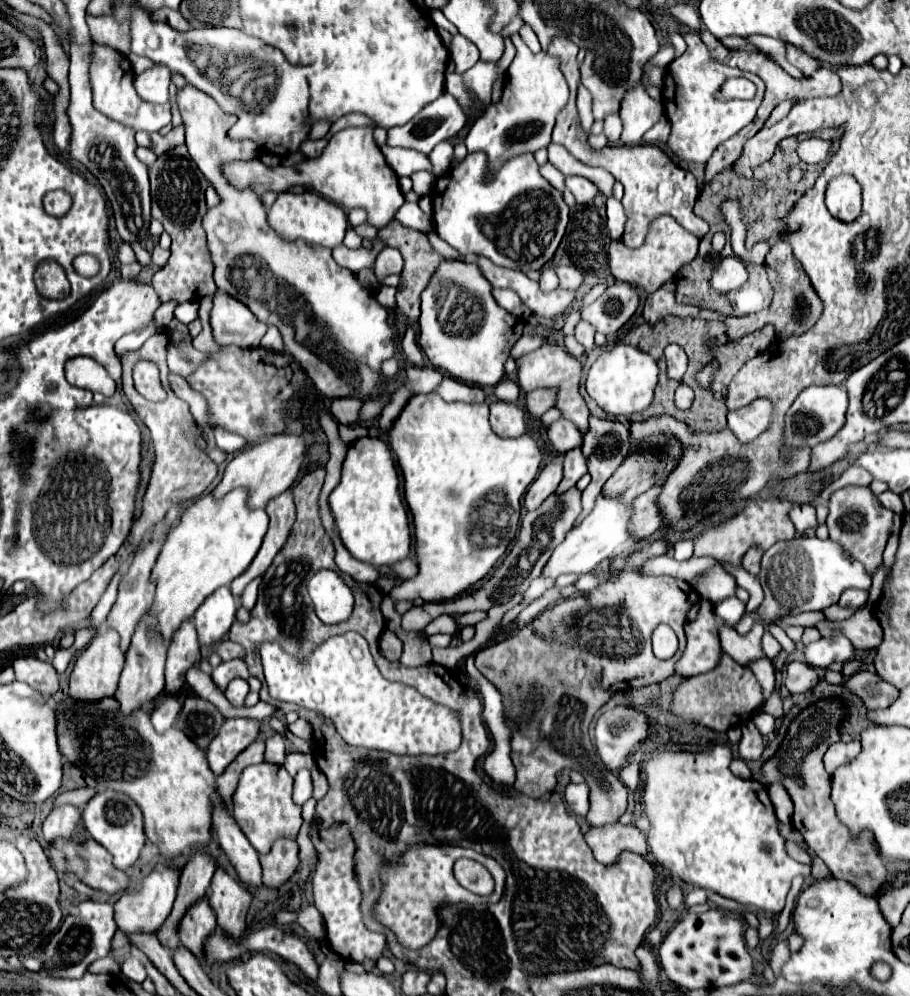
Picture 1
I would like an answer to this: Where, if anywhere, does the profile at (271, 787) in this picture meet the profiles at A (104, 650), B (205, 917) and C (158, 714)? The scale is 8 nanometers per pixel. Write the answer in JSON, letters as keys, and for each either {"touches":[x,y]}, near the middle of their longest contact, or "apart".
{"A":"apart","B":"apart","C":"apart"}

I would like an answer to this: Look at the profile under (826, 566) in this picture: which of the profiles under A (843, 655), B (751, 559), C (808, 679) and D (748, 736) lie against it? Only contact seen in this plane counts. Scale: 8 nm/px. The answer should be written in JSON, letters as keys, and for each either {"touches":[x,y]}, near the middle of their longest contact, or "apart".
{"A":"apart","B":{"touches":[760,563]},"C":"apart","D":"apart"}

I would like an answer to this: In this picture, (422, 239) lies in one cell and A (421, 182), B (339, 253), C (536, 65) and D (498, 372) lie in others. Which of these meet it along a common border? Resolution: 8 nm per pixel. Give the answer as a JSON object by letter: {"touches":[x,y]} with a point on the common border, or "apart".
{"A":"apart","B":{"touches":[382,241]},"C":"apart","D":{"touches":[425,289]}}

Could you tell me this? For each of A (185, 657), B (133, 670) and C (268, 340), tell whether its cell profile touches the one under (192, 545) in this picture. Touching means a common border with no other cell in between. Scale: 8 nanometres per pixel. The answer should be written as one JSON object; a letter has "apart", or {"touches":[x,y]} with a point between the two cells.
{"A":{"touches":[178,626]},"B":{"touches":[158,626]},"C":"apart"}

